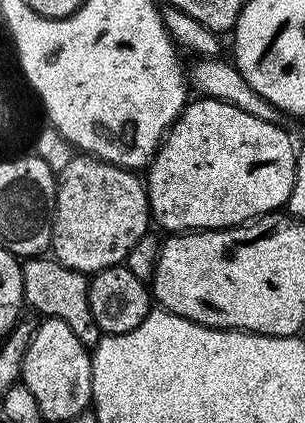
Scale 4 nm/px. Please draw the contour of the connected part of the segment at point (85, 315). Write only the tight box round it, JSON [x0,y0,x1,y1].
[20,257,102,345]

